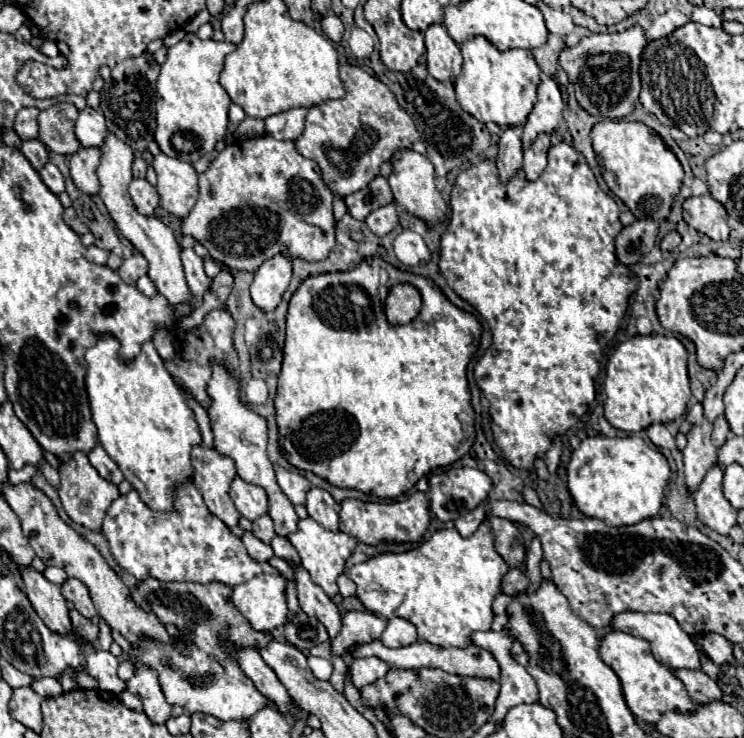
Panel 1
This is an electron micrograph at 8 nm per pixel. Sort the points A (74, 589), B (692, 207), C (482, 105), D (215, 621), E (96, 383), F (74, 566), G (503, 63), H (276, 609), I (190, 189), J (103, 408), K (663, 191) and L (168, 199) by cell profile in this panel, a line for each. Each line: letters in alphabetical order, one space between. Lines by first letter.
A
B
C G
D
E J
F
H
I L
K

